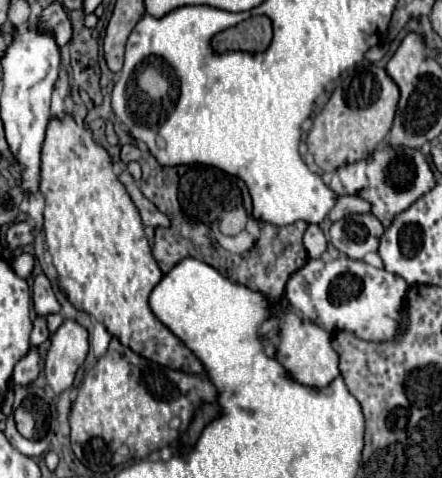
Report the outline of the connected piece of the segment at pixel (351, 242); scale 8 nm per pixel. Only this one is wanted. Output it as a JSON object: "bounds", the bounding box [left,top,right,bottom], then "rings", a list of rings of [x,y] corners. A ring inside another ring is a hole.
{"bounds":[329,215,383,259],"rings":[[[347,215],[335,221],[329,229],[331,243],[351,259],[363,259],[365,253],[377,251],[383,225],[371,215]]]}

